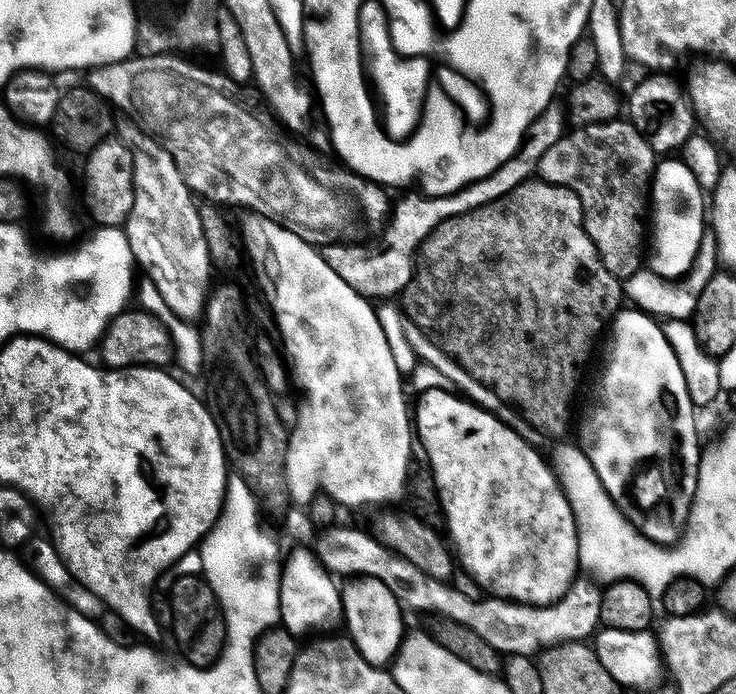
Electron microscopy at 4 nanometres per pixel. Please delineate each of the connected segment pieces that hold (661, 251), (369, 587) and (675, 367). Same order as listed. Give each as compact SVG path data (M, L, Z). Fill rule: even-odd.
M664 158L656 165L650 197L650 270L669 282L680 282L696 264L704 244L704 227L710 224L710 204L689 164Z
M352 578L345 583L342 588L343 593L343 611L342 618L348 623L347 635L355 642L357 650L366 658L366 662L376 660L373 666L375 668L387 669L384 660L389 664L393 662L388 656L396 660L401 654L401 649L396 647L396 640L404 644L406 629L404 630L404 617L406 609L404 605L396 606L400 599L392 600L395 594L388 596L388 587L386 582L378 582L367 578Z
M628 310L621 311L620 315L612 321L610 325L610 336L612 332L612 353L608 356L608 365L604 368L604 377L600 380L600 401L596 404L596 413L592 416L592 424L596 427L596 437L592 440L592 452L590 451L590 466L598 474L598 478L602 482L602 486L606 486L606 490L609 492L614 486L624 486L624 482L628 482L628 474L632 472L632 466L636 462L636 458L646 450L654 448L654 438L656 438L656 430L682 430L680 424L658 424L656 422L656 404L660 402L662 392L668 390L668 394L682 394L682 396L690 396L690 390L686 386L686 374L682 374L682 366L678 362L678 358L674 354L674 350L670 346L670 342L666 338L663 327L653 317L649 316L647 312L641 312L639 310Z

